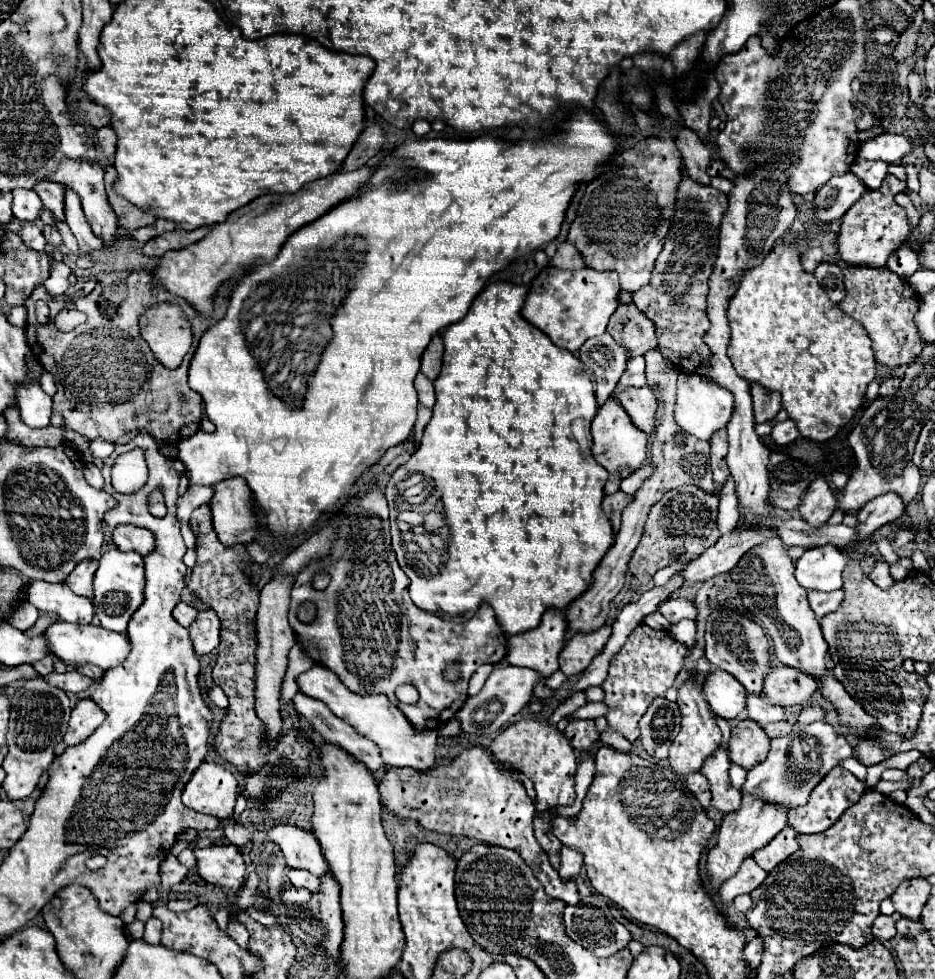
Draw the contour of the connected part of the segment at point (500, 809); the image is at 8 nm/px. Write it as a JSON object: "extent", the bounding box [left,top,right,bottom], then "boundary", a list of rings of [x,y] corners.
{"extent":[378,746,580,904],"boundary":[[[480,746],[464,750],[458,758],[428,774],[414,774],[410,768],[388,768],[378,788],[382,794],[382,804],[390,814],[402,820],[416,820],[432,832],[474,838],[492,846],[516,850],[532,868],[534,876],[538,876],[550,898],[562,900],[564,904],[578,904],[580,894],[574,880],[560,878],[560,874],[552,868],[548,854],[534,838],[534,802],[520,782],[500,772],[488,750]]]}

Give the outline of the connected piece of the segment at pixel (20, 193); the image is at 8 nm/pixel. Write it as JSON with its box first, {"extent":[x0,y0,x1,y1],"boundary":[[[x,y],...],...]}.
{"extent":[12,188,42,222],"boundary":[[[16,188],[14,190],[14,204],[12,204],[12,214],[14,218],[22,222],[34,222],[42,210],[42,200],[34,190],[26,188]]]}

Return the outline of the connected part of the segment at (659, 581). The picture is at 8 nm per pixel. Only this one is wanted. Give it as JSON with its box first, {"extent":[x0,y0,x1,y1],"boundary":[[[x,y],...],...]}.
{"extent":[653,563,686,586],"boundary":[[[677,563],[675,565],[672,565],[671,567],[666,567],[663,568],[659,571],[657,571],[655,573],[655,575],[653,576],[653,582],[655,586],[662,586],[664,584],[666,584],[666,582],[668,582],[668,580],[670,580],[670,576],[672,576],[672,574],[674,574],[674,572],[678,572],[682,569],[685,568],[686,564],[680,564]]]}

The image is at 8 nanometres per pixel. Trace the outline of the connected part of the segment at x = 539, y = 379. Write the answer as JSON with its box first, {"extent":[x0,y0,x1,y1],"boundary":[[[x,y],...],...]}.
{"extent":[390,282,614,634],"boundary":[[[498,282],[498,284],[490,284],[470,306],[466,318],[462,318],[460,322],[452,324],[446,328],[446,332],[442,334],[444,338],[444,364],[442,364],[442,372],[434,382],[436,388],[436,404],[432,408],[432,418],[424,428],[424,436],[420,440],[418,450],[410,456],[408,462],[404,462],[392,476],[390,476],[390,488],[396,486],[396,482],[406,480],[410,474],[420,472],[426,478],[432,478],[434,486],[438,488],[438,492],[442,494],[442,504],[444,504],[444,514],[446,514],[446,524],[450,526],[450,538],[448,538],[448,562],[440,568],[440,572],[432,578],[424,578],[420,576],[410,564],[408,564],[408,554],[404,550],[404,540],[402,534],[396,526],[396,508],[392,506],[390,512],[390,534],[392,534],[392,548],[396,552],[398,564],[400,568],[406,572],[406,576],[410,578],[410,598],[412,602],[422,608],[424,612],[436,614],[436,616],[472,616],[482,602],[490,602],[496,614],[498,624],[502,626],[502,630],[506,634],[520,634],[526,630],[532,630],[534,626],[540,624],[540,618],[546,610],[564,610],[572,600],[576,600],[582,592],[586,592],[586,588],[590,588],[590,580],[592,580],[592,572],[594,568],[600,564],[604,552],[614,544],[614,532],[612,532],[612,524],[608,520],[608,516],[602,512],[602,498],[604,498],[604,484],[608,480],[608,472],[606,468],[602,468],[600,464],[596,464],[596,460],[592,456],[582,456],[580,454],[580,446],[576,442],[574,436],[568,436],[572,420],[574,418],[588,418],[590,414],[596,414],[596,398],[594,398],[594,390],[592,390],[592,382],[588,378],[588,374],[584,372],[582,362],[568,350],[558,348],[552,344],[552,340],[540,332],[538,328],[534,328],[532,324],[528,324],[526,320],[522,320],[520,316],[520,308],[524,304],[526,298],[526,288],[524,286],[514,286],[508,282]]]}

